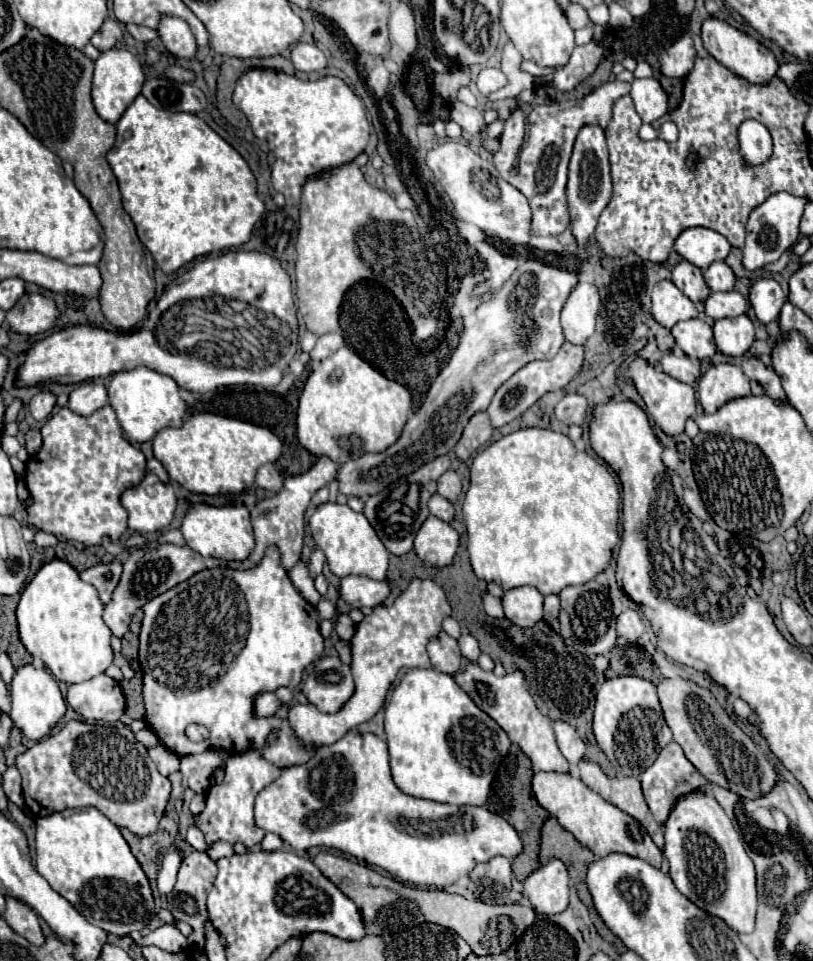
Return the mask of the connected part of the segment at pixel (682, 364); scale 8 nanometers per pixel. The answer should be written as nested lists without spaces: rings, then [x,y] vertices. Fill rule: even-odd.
[[[667,353],[661,359],[661,367],[667,375],[671,375],[673,379],[681,381],[681,383],[695,383],[701,375],[699,369],[699,361],[683,355],[683,353]]]

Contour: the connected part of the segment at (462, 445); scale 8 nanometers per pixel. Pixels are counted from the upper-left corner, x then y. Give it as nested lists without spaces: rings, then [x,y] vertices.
[[[477,413],[469,419],[459,443],[455,445],[455,457],[463,463],[467,463],[471,459],[471,455],[481,447],[485,445],[489,439],[491,439],[491,433],[493,433],[493,427],[489,423],[489,417],[487,413]]]

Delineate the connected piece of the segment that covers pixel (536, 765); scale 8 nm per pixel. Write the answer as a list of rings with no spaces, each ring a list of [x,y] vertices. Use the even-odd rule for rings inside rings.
[[[469,663],[463,671],[455,675],[455,683],[473,699],[473,703],[485,711],[495,723],[509,735],[511,743],[517,743],[521,751],[531,759],[533,771],[555,771],[555,773],[569,773],[569,763],[561,755],[555,735],[553,735],[553,723],[549,717],[541,715],[535,707],[533,697],[529,695],[525,687],[525,677],[521,671],[513,671],[505,677],[497,677],[491,671],[483,671],[477,663]]]

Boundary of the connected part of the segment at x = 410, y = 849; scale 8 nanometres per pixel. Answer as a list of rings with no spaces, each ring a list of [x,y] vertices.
[[[349,731],[333,745],[319,747],[307,765],[283,769],[283,773],[267,785],[255,799],[255,823],[263,831],[279,835],[295,851],[311,847],[331,847],[347,855],[377,865],[403,883],[427,885],[443,889],[457,879],[469,875],[477,863],[485,863],[497,855],[515,859],[523,851],[517,831],[501,817],[485,807],[447,805],[417,799],[399,791],[389,771],[387,743],[373,733]]]

